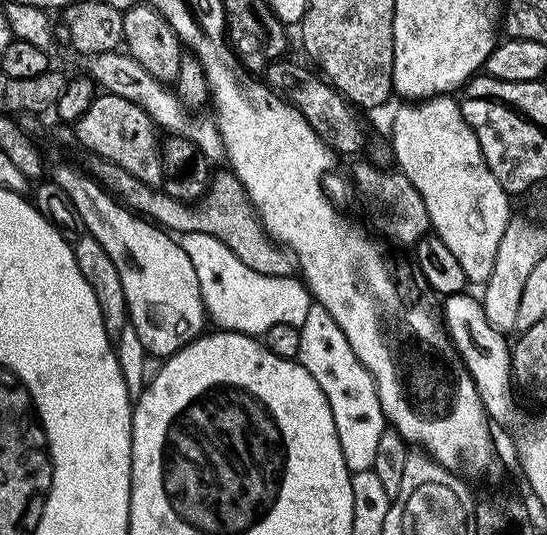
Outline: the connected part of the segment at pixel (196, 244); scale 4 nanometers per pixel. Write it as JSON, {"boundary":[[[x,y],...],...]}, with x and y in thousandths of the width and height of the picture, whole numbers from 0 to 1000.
{"boundary":[[[344,436],[331,441],[329,452],[336,473],[344,473],[344,488],[351,488],[351,503],[358,503],[358,518],[366,518],[366,548],[373,555],[378,591],[391,596],[408,619],[430,619],[435,626],[486,630],[499,611],[537,611],[550,615],[570,572],[570,553],[558,531],[543,520],[514,521],[490,518],[483,510],[468,510],[468,503],[453,503],[417,458],[395,450],[395,443],[380,443],[380,436]]]}

